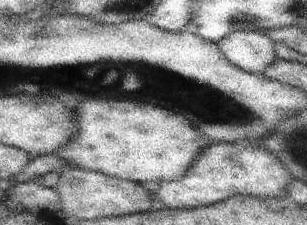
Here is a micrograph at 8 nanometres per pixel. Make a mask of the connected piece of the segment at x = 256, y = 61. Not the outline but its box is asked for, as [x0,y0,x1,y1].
[217,30,278,74]

